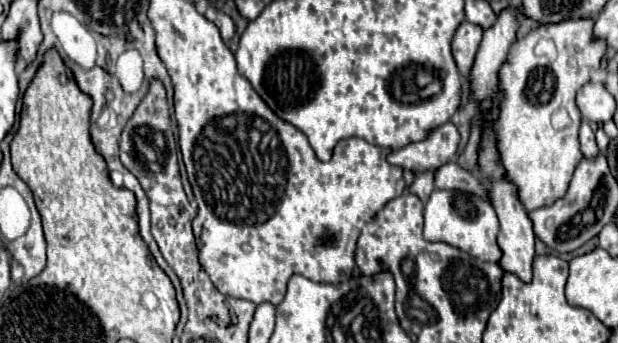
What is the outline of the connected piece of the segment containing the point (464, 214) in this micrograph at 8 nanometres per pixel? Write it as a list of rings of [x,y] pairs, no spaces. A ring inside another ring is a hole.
[[[434,190],[424,206],[424,238],[428,242],[446,242],[484,262],[498,262],[500,248],[496,246],[498,218],[494,208],[474,194],[452,190]]]

